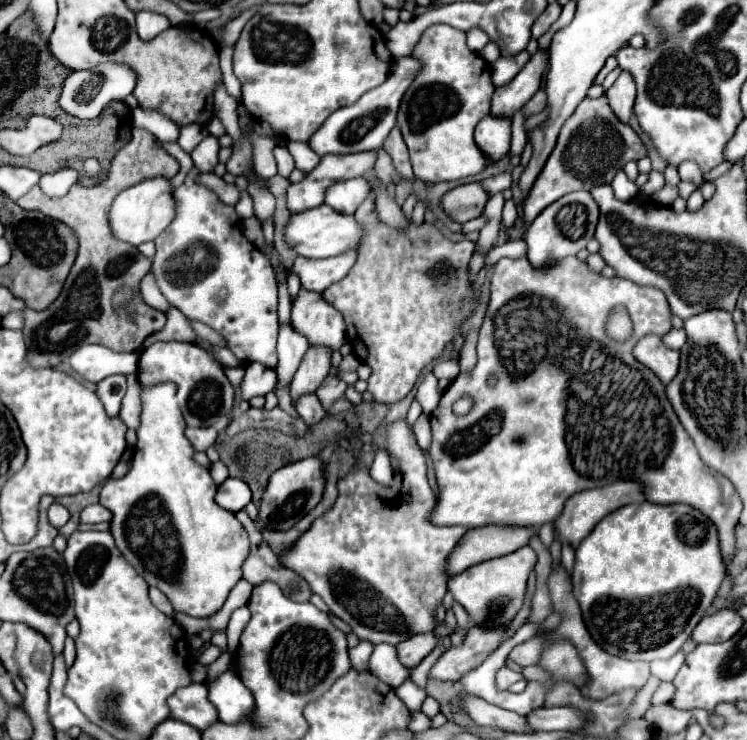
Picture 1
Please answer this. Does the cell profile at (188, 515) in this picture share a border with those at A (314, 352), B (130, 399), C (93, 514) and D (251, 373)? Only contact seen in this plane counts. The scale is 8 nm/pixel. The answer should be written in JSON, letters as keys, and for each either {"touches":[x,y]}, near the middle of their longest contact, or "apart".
{"A":"apart","B":{"touches":[141,408]},"C":{"touches":[106,509]},"D":"apart"}

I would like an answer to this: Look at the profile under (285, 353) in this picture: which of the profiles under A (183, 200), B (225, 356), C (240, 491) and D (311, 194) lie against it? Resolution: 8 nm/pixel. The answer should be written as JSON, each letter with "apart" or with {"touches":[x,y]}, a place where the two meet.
{"A":{"touches":[275,347]},"B":"apart","C":"apart","D":"apart"}

